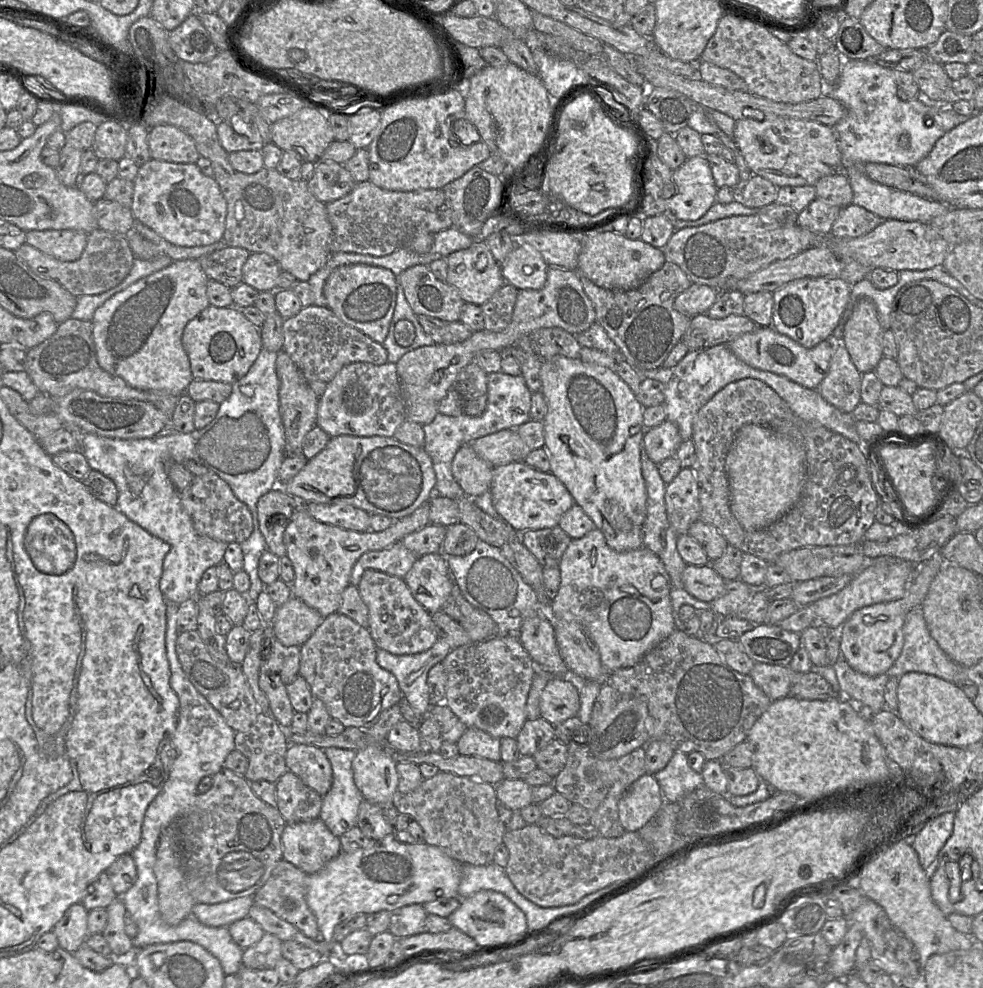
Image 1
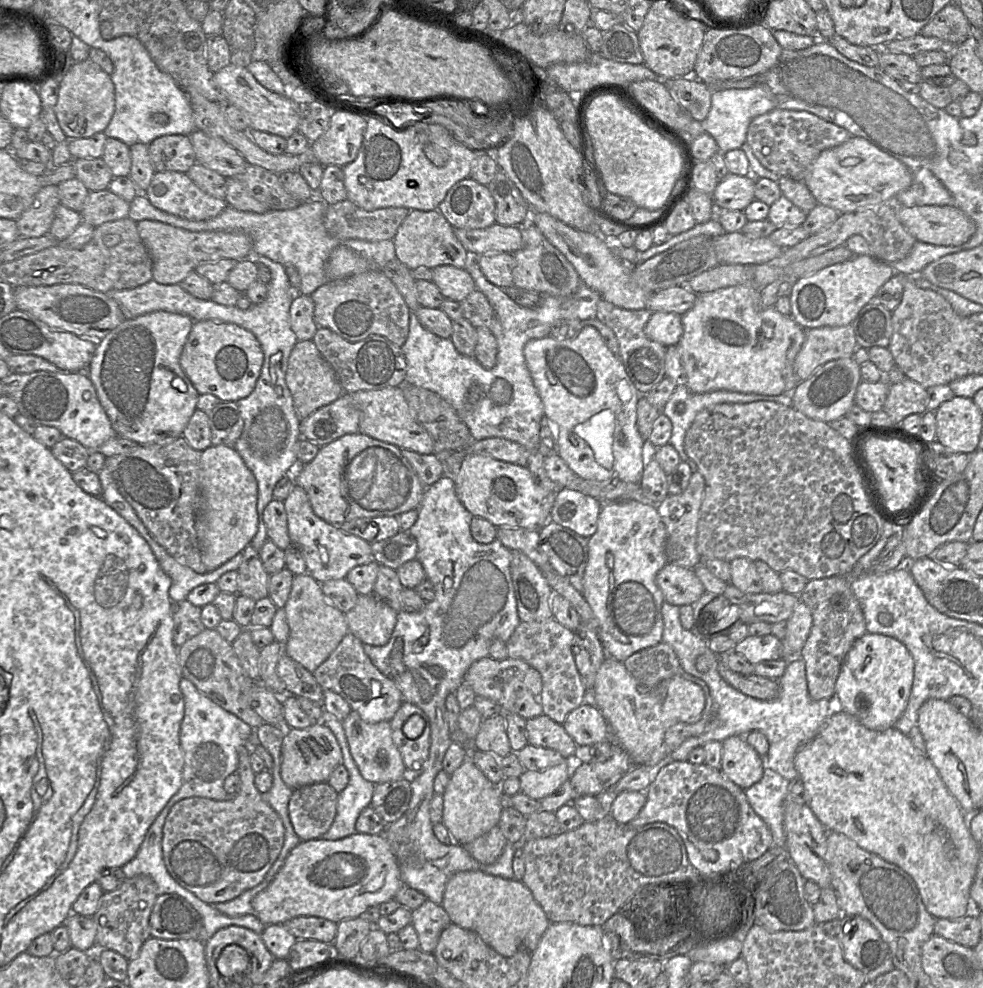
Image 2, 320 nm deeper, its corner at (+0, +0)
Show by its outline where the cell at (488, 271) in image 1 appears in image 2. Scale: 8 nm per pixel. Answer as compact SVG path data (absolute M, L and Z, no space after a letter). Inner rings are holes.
M452 265L435 267L433 269L432 281L439 288L445 299L459 303L476 289L470 273L464 268Z

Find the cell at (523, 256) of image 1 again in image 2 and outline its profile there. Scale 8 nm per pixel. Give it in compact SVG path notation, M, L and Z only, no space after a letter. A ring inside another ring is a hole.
M491 252L478 256L478 265L485 277L500 288L513 285L515 258L511 252Z

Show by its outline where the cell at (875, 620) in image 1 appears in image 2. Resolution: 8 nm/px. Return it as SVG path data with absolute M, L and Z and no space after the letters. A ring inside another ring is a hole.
M865 633L859 637L847 653L835 685L841 709L856 717L865 727L883 731L893 728L903 714L910 696L914 678L914 659L899 640L877 633Z

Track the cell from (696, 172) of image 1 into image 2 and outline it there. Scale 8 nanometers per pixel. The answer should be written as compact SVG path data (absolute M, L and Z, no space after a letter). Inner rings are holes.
M728 173L719 180L712 199L716 210L741 210L754 200L755 195L754 176L746 176Z

